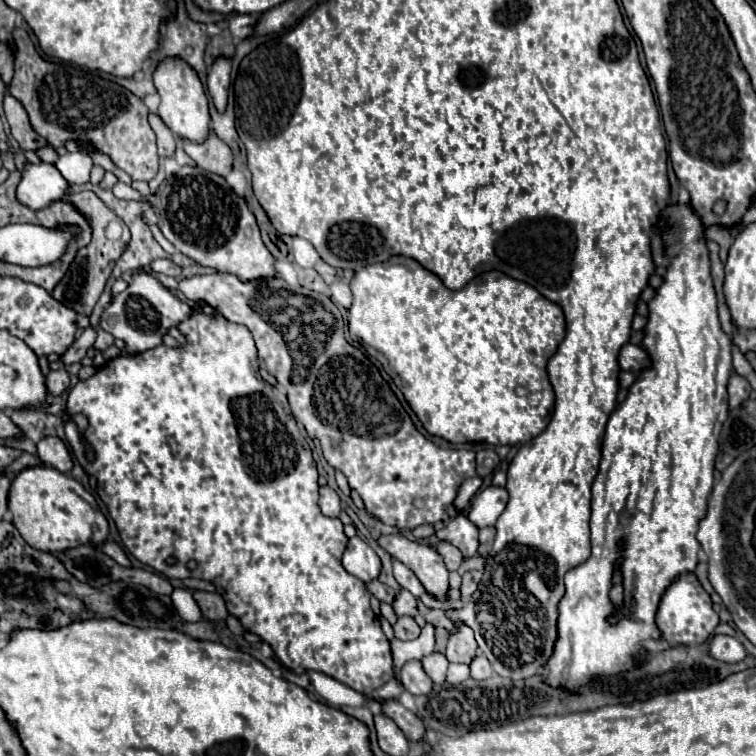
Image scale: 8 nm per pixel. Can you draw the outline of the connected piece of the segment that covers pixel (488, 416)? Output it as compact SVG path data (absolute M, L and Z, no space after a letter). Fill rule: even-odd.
M395 255L383 263L367 265L363 271L355 273L355 277L351 279L351 291L353 291L353 305L349 309L348 319L351 338L358 341L367 354L376 358L385 370L387 368L387 374L398 384L406 401L431 435L443 437L451 443L473 441L473 443L491 443L491 445L515 445L515 443L531 441L535 435L539 435L547 427L553 415L553 407L555 407L555 393L553 393L553 387L547 375L547 361L555 355L559 343L565 337L565 317L563 317L561 307L545 299L535 287L523 281L511 279L501 271L489 271L489 273L483 273L471 279L463 289L451 291L443 285L443 281L435 273L421 267L415 259ZM517 385L523 385L529 393L525 397L517 397L515 395Z

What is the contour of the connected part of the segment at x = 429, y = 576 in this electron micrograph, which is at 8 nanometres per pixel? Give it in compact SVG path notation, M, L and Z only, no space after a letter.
M381 535L379 545L395 559L411 567L429 595L439 601L447 601L449 571L443 563L443 557L433 547L409 541L401 535Z

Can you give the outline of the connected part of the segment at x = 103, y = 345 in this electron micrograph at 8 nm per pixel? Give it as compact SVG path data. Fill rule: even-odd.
M101 327L97 329L97 333L99 333L99 335L97 335L97 341L95 341L95 345L93 345L95 349L99 349L99 351L105 351L107 347L111 347L111 345L113 345L113 341L115 341L115 337L113 337L111 333L107 333L107 331L103 331Z

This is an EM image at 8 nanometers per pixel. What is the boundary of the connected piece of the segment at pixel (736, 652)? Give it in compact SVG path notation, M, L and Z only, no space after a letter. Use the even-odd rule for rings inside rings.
M713 635L709 641L709 655L725 663L737 663L747 655L747 651L735 637Z

